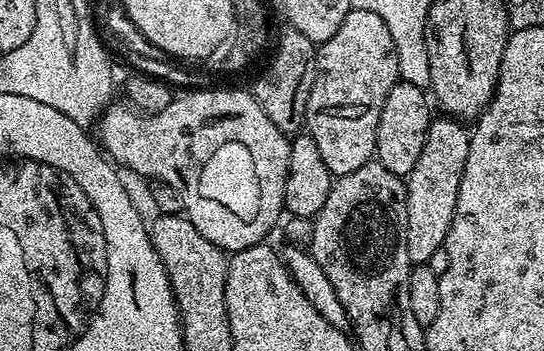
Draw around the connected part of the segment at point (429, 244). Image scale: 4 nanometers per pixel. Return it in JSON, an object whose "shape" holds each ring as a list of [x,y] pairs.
{"shape":[[[439,116],[434,119],[429,128],[429,132],[425,136],[425,148],[421,148],[421,157],[417,159],[416,166],[413,167],[413,172],[406,175],[405,185],[407,188],[407,227],[405,228],[405,248],[409,248],[409,260],[413,264],[425,264],[431,256],[438,250],[444,249],[447,241],[447,233],[449,232],[449,224],[453,224],[453,212],[457,208],[457,192],[461,188],[461,172],[465,172],[465,160],[469,156],[469,140],[471,135],[468,127],[462,121],[456,120],[450,116]]]}

